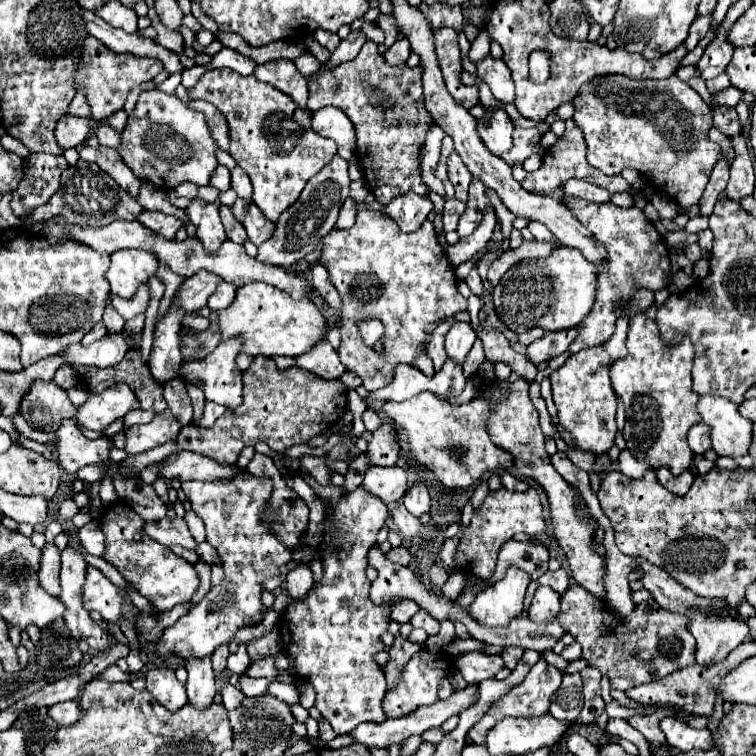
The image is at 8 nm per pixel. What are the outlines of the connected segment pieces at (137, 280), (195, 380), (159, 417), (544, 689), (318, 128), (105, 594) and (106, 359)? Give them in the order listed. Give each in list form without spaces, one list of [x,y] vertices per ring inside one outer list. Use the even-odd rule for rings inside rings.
[[[116,250],[112,264],[106,272],[106,280],[112,292],[122,298],[132,298],[142,282],[146,282],[158,270],[158,258],[148,250]]]
[[[226,338],[202,362],[184,362],[180,368],[180,376],[188,384],[196,384],[198,388],[202,388],[206,400],[224,404],[228,410],[234,410],[242,402],[242,370],[236,366],[236,356],[240,348],[242,348],[242,338]]]
[[[164,410],[154,416],[150,424],[136,424],[128,428],[126,434],[126,446],[124,450],[128,454],[140,454],[146,450],[152,450],[164,442],[170,442],[180,432],[180,424],[170,414],[170,410]]]
[[[540,658],[528,672],[520,686],[514,686],[508,694],[496,700],[490,708],[490,718],[496,722],[508,716],[534,718],[544,716],[550,708],[550,698],[562,682],[562,672]]]
[[[322,108],[312,114],[312,130],[324,138],[332,138],[338,146],[338,154],[350,160],[356,152],[356,134],[348,116],[338,108]]]
[[[88,566],[82,596],[86,610],[100,612],[108,624],[120,624],[124,598],[120,596],[120,590],[94,566]]]
[[[116,334],[116,336],[102,338],[92,346],[80,346],[80,344],[68,346],[64,354],[64,364],[108,368],[108,366],[116,366],[126,352],[128,352],[126,334]]]

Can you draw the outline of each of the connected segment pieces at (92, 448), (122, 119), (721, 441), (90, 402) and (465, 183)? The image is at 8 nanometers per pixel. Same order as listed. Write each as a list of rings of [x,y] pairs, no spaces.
[[[72,418],[62,420],[56,432],[58,462],[66,472],[78,472],[86,464],[108,462],[108,450],[112,442],[108,438],[88,440]]]
[[[120,110],[120,112],[112,114],[110,118],[106,118],[106,120],[102,120],[102,122],[110,124],[110,126],[112,126],[112,128],[116,128],[118,132],[122,132],[122,130],[124,130],[124,126],[126,126],[126,118],[128,118],[128,114],[126,114],[124,110]]]
[[[702,394],[696,402],[700,422],[710,426],[712,448],[720,456],[742,456],[748,454],[752,440],[752,422],[738,414],[738,406],[728,398],[714,394]]]
[[[114,384],[106,388],[102,394],[90,394],[88,400],[78,406],[76,422],[82,428],[102,432],[116,418],[126,416],[130,410],[140,408],[134,392],[126,384]]]
[[[452,152],[452,154],[448,156],[448,178],[450,178],[450,182],[452,182],[454,188],[456,188],[456,198],[458,198],[458,200],[466,200],[472,174],[470,174],[470,170],[466,170],[464,162],[458,158],[456,152]]]

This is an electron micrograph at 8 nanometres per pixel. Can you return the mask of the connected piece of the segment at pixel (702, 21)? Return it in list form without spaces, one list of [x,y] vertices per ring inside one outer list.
[[[698,16],[698,18],[692,22],[690,34],[688,34],[688,38],[684,40],[684,46],[686,46],[688,52],[694,50],[694,48],[698,46],[698,42],[706,36],[706,32],[710,30],[710,22],[712,22],[712,16]]]

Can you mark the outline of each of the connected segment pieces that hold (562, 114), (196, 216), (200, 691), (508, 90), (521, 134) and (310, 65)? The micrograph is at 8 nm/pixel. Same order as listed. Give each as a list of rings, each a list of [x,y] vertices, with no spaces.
[[[572,102],[564,103],[561,106],[559,106],[556,110],[551,112],[547,116],[545,122],[547,122],[548,124],[552,124],[553,122],[559,119],[566,121],[569,118],[572,118],[574,110],[575,109]]]
[[[192,200],[188,206],[190,220],[196,226],[196,236],[208,254],[210,252],[214,254],[214,250],[218,250],[218,246],[222,246],[222,242],[226,240],[226,234],[222,230],[222,222],[218,216],[218,208],[220,208],[220,202],[204,204],[200,200]]]
[[[212,656],[188,658],[184,662],[188,672],[188,682],[186,682],[188,702],[198,708],[206,708],[208,704],[212,704],[216,696],[216,678],[210,666],[210,658]]]
[[[486,56],[476,64],[476,68],[478,68],[480,80],[484,80],[490,86],[496,100],[508,102],[508,104],[514,102],[514,80],[510,76],[508,66],[502,60]]]
[[[516,128],[514,130],[514,146],[506,154],[502,154],[502,158],[510,166],[522,164],[530,154],[538,152],[540,136],[542,136],[540,128]]]
[[[304,52],[302,56],[298,56],[298,58],[294,60],[294,64],[296,64],[296,68],[298,68],[304,76],[312,76],[312,74],[320,68],[320,62],[318,62],[310,52]]]

